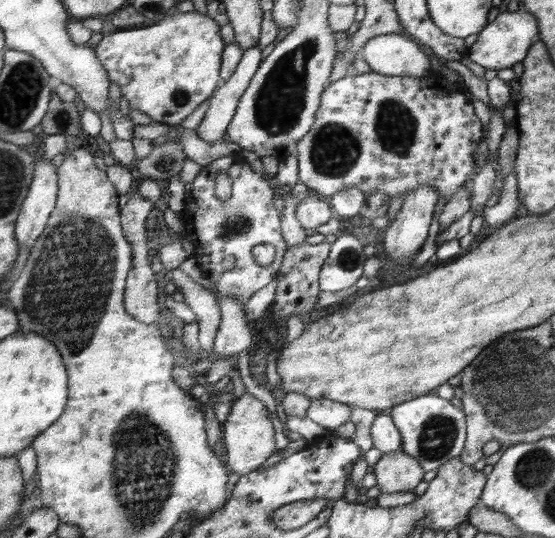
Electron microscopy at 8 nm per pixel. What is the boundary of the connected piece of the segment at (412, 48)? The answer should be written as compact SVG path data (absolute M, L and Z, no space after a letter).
M391 33L369 39L360 51L371 71L383 75L411 75L422 77L430 70L427 55L407 35Z

